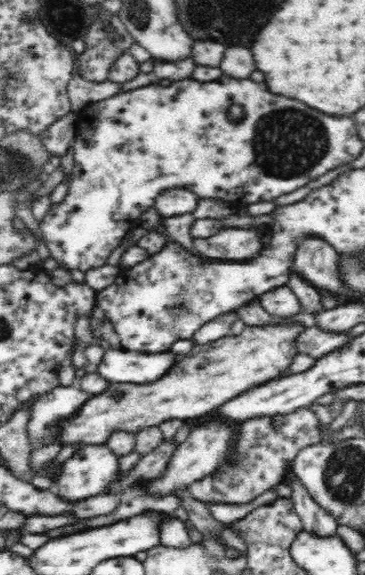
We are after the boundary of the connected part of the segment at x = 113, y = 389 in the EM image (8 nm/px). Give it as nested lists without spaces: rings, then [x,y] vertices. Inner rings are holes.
[[[297,322],[246,325],[239,335],[228,334],[213,342],[195,344],[188,355],[175,362],[166,374],[154,382],[110,383],[102,394],[86,399],[74,415],[56,420],[44,444],[105,445],[106,440],[116,432],[136,434],[150,426],[159,426],[166,420],[196,420],[249,388],[280,377],[298,354],[295,340],[304,329]]]

